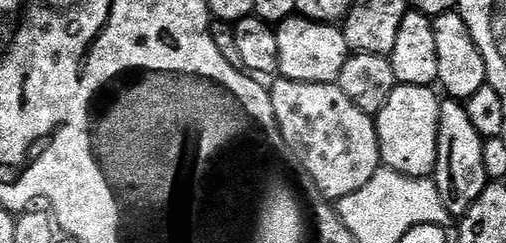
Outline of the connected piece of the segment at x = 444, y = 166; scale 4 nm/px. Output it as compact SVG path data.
M450 98L439 105L439 129L437 130L437 166L434 181L437 194L441 194L441 202L445 202L445 210L449 210L452 218L467 213L469 206L481 198L481 190L489 183L485 174L485 161L481 155L484 138L477 134L472 120L467 113L466 103Z

